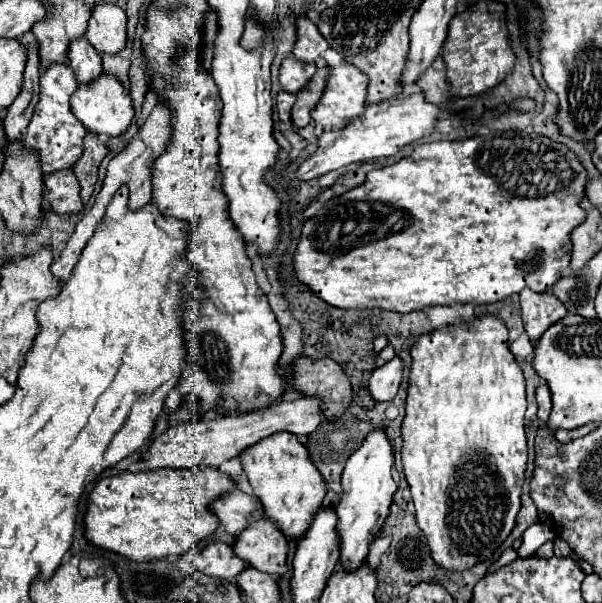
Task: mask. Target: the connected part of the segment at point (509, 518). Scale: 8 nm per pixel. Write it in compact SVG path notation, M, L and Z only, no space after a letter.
M492 313L480 315L470 323L454 323L454 325L446 325L444 329L434 329L430 333L424 333L412 345L410 355L412 355L412 367L408 377L406 415L402 419L400 435L402 435L402 465L404 465L404 475L412 493L412 503L416 507L416 521L418 521L418 527L424 531L428 545L432 549L432 557L434 561L438 561L438 565L442 565L444 569L468 569L470 565L476 565L478 561L486 561L492 557L494 549L498 549L504 543L504 539L510 535L516 523L516 515L520 511L520 489L524 483L526 459L528 459L526 435L524 435L524 411L526 411L524 375L508 347L506 325Z

